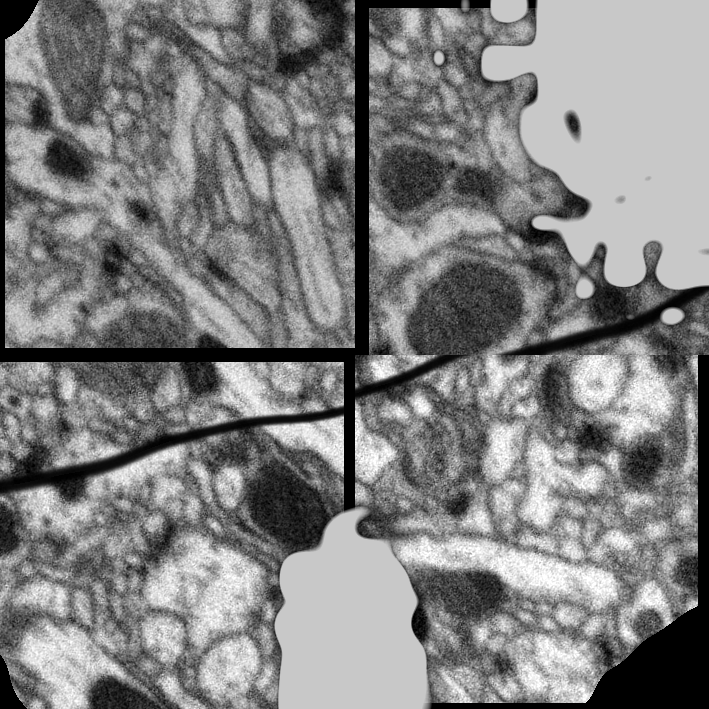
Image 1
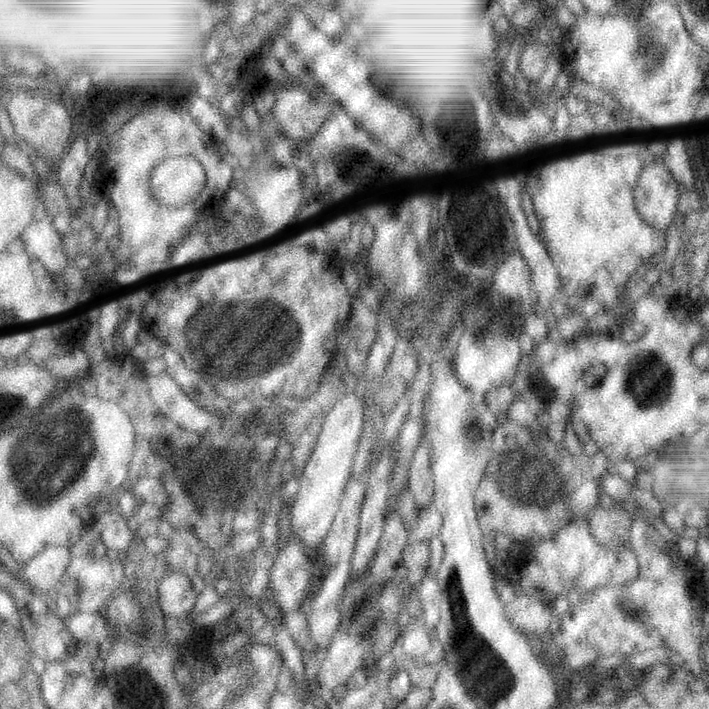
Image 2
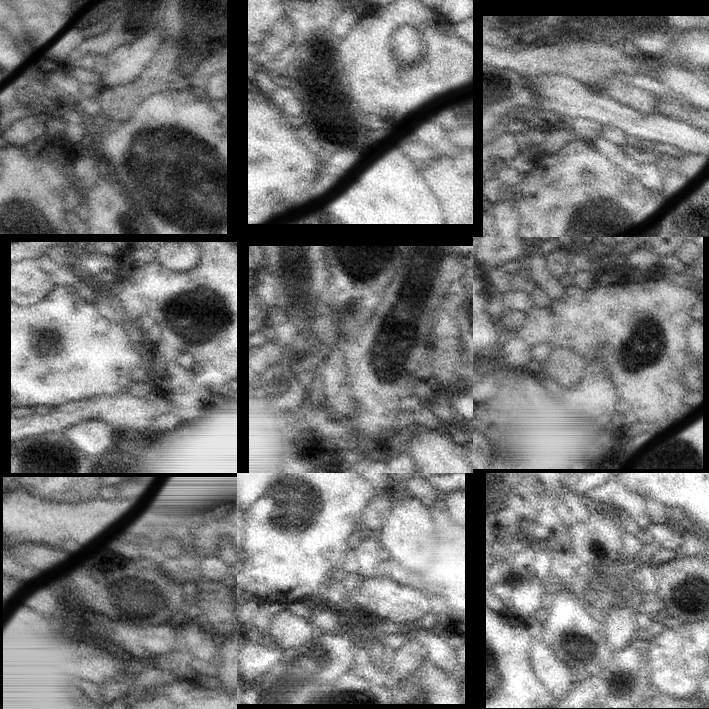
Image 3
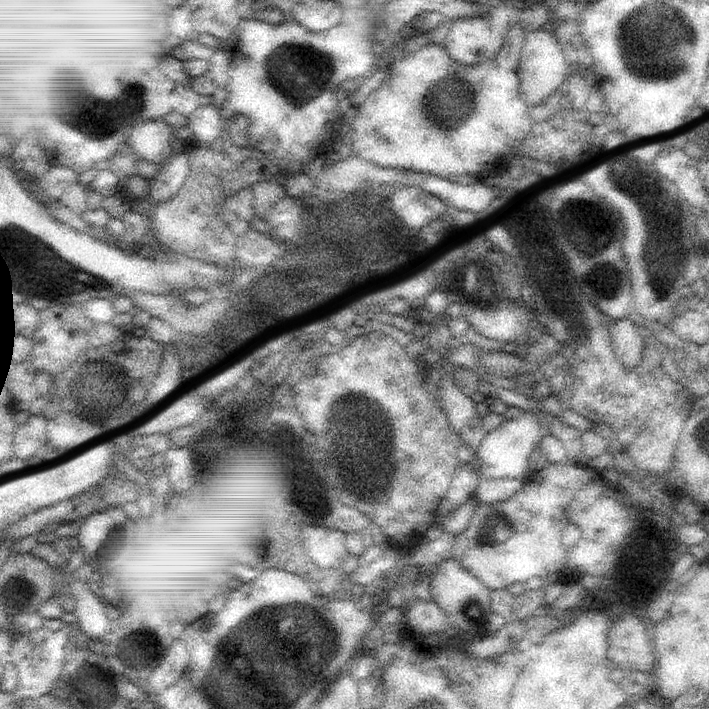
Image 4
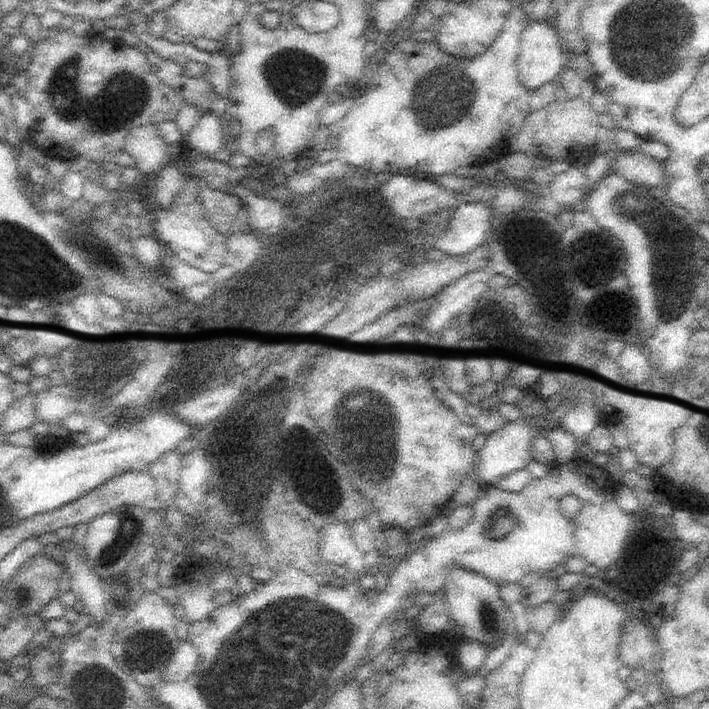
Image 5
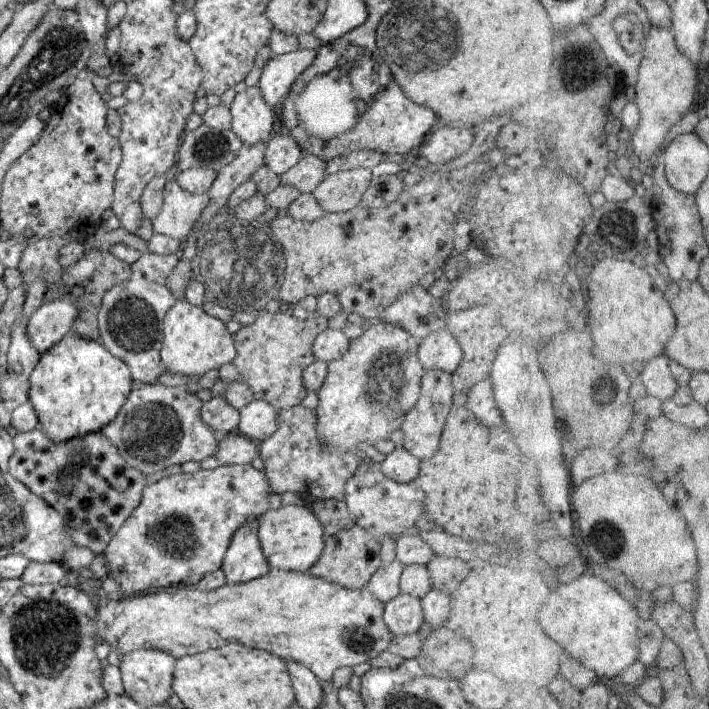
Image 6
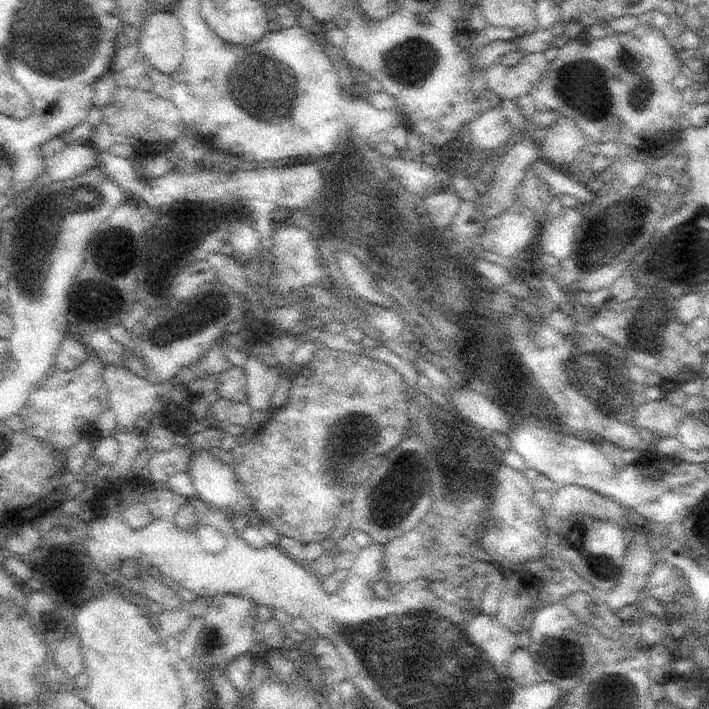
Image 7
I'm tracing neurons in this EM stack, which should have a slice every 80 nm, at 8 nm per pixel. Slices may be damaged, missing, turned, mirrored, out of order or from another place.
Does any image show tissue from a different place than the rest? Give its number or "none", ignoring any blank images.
6

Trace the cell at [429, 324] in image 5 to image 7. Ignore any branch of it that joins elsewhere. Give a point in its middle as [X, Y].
[233, 272]

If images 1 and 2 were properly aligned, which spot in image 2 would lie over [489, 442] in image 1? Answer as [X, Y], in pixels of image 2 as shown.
[297, 203]

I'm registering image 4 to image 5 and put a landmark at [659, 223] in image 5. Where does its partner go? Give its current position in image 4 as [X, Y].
[653, 199]

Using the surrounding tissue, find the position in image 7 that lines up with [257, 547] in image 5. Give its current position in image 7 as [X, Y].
[453, 559]

